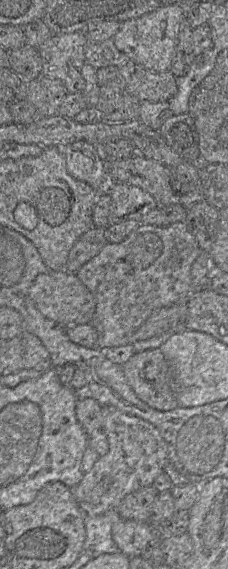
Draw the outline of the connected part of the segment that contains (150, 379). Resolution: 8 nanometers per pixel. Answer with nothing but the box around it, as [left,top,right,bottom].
[122,348,178,411]

